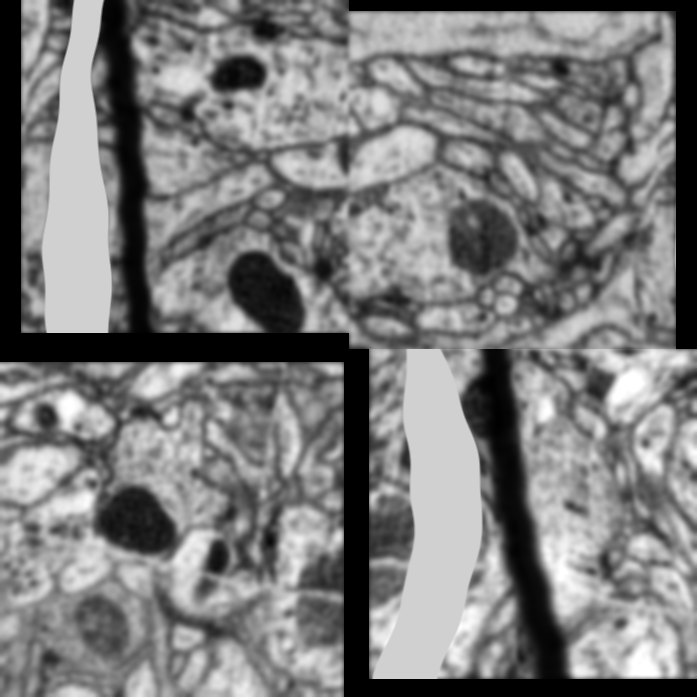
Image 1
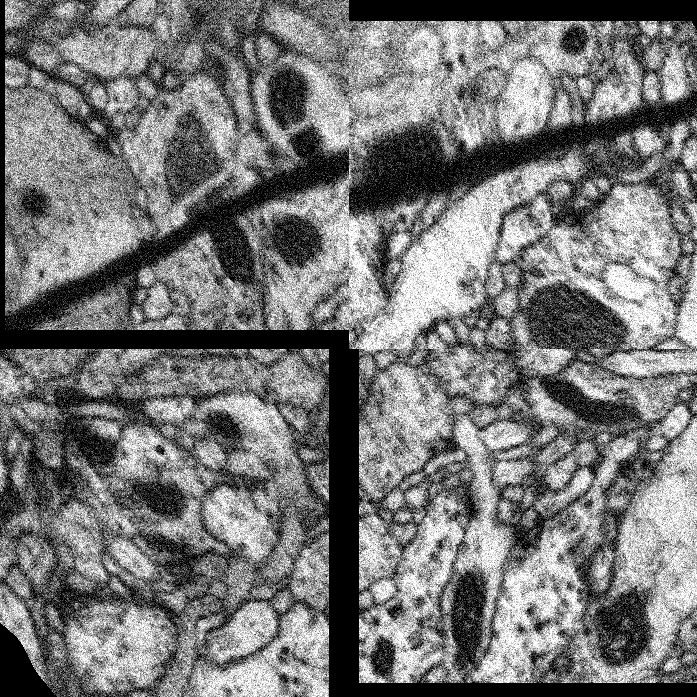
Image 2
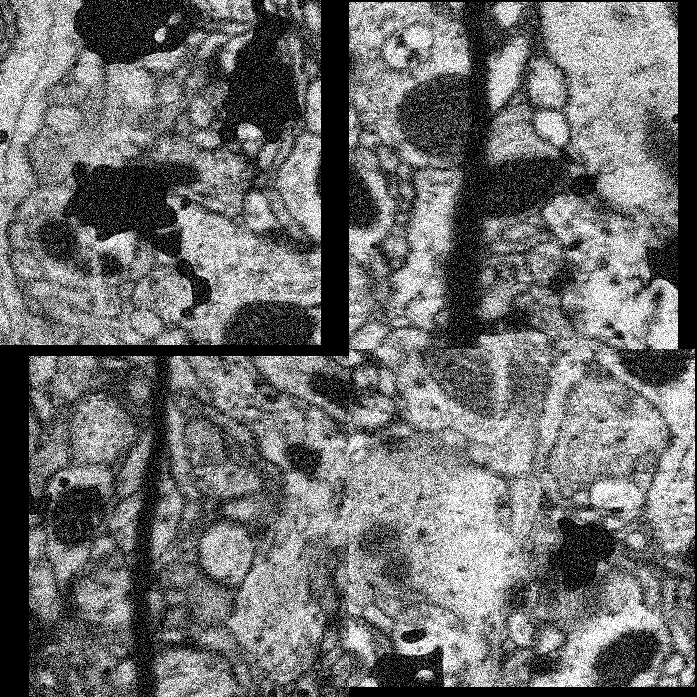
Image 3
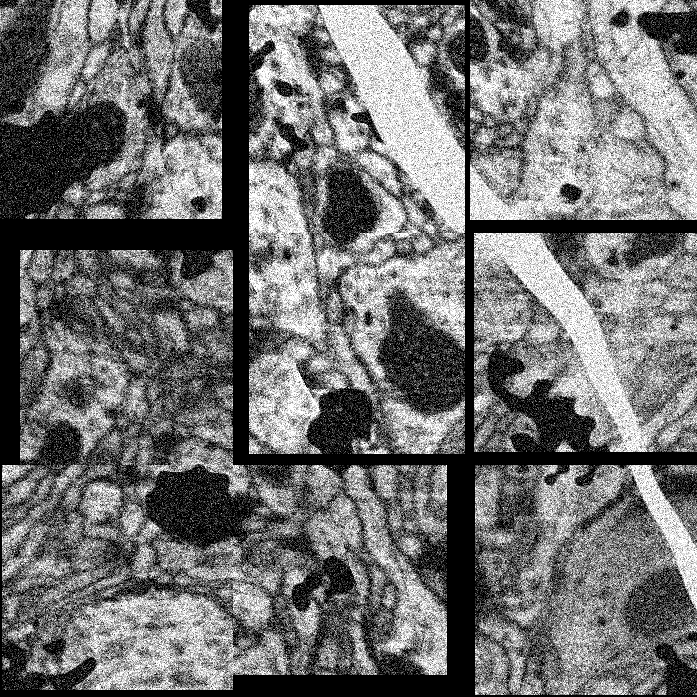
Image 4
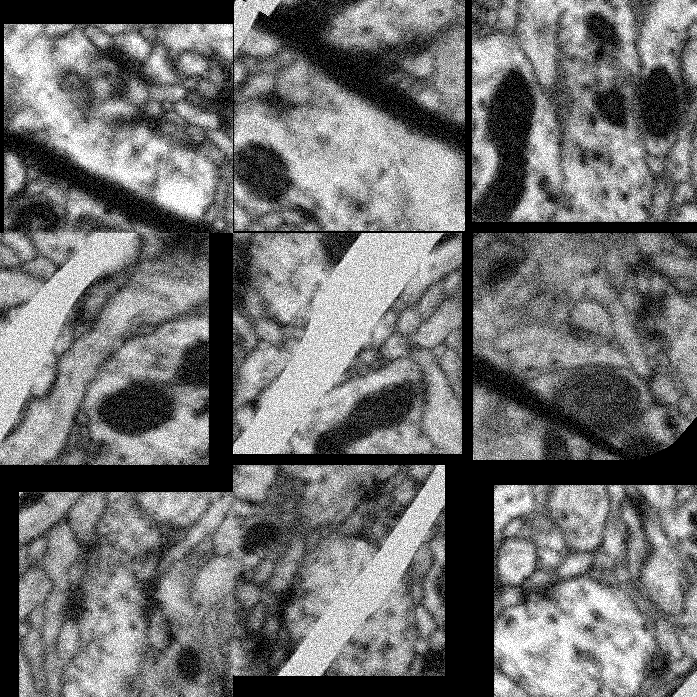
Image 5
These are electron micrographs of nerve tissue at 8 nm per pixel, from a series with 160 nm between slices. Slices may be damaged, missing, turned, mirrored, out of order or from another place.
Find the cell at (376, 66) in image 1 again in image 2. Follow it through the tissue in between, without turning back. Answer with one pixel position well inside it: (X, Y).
(647, 364)

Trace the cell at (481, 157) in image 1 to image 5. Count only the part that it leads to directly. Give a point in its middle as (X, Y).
(251, 479)

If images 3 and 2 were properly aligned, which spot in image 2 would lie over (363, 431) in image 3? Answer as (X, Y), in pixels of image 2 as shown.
(99, 111)

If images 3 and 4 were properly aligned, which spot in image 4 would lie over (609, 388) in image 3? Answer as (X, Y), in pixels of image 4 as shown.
(478, 407)

